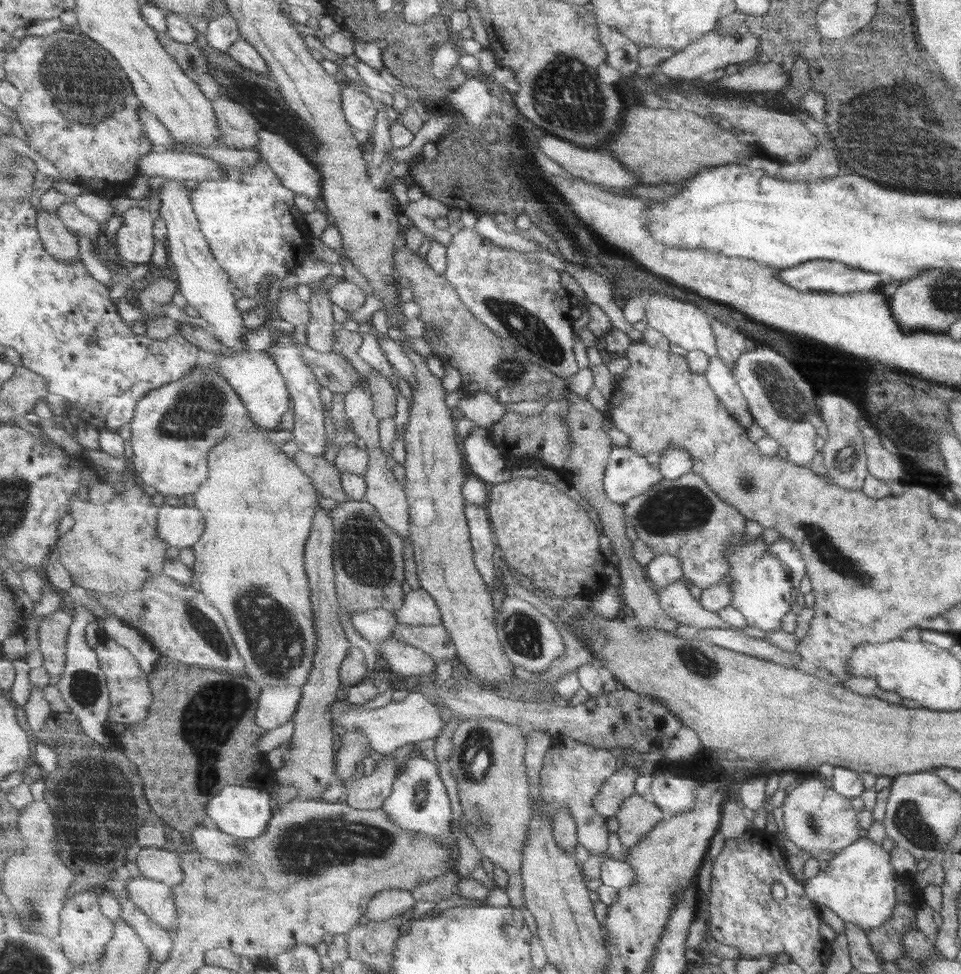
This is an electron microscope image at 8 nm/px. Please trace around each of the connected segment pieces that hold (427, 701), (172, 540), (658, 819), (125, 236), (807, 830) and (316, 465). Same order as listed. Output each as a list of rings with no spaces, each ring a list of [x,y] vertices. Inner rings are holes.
[[[411,692],[402,702],[392,701],[385,707],[375,709],[366,709],[364,706],[356,706],[349,713],[344,712],[342,715],[333,714],[333,723],[338,726],[343,726],[348,732],[364,731],[373,742],[374,750],[383,755],[391,755],[408,746],[408,744],[417,743],[424,745],[431,740],[440,738],[445,731],[448,723],[442,718],[441,708],[438,704],[424,694]]]
[[[163,505],[159,516],[159,533],[172,547],[193,548],[206,532],[207,520],[201,508]]]
[[[636,793],[624,801],[618,813],[618,834],[624,849],[636,849],[666,819],[665,812],[647,796]]]
[[[132,207],[122,215],[124,225],[118,232],[118,254],[131,266],[153,262],[157,245],[154,214],[146,208]]]
[[[821,777],[795,784],[785,797],[781,809],[787,838],[806,854],[836,854],[859,840],[861,828],[851,799],[826,787]]]
[[[299,450],[294,456],[295,461],[315,480],[315,485],[323,496],[340,503],[350,500],[343,483],[343,470],[332,465],[325,457],[316,456]]]

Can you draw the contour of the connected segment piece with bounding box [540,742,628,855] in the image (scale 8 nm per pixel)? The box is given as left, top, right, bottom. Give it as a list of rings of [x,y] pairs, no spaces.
[[[578,742],[578,746],[554,746],[547,751],[544,758],[540,773],[543,798],[554,810],[567,808],[572,811],[577,819],[580,843],[594,855],[606,853],[612,844],[606,817],[595,807],[597,794],[627,758],[615,756],[610,749],[583,742]]]

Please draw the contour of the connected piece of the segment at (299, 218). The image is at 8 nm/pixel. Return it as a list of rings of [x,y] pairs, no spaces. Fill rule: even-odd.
[[[264,160],[255,167],[228,167],[227,175],[220,180],[199,182],[195,190],[191,190],[191,199],[199,217],[202,231],[211,243],[218,262],[228,271],[234,286],[241,288],[246,297],[260,296],[260,286],[269,276],[286,280],[296,270],[308,254],[311,242],[310,232],[306,224],[305,213],[296,204],[296,192],[284,184],[275,168]]]

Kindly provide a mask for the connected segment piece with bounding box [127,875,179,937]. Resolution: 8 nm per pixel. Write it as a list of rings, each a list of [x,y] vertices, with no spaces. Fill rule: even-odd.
[[[144,875],[138,878],[129,877],[131,899],[157,923],[169,930],[174,937],[179,928],[179,906],[175,890],[168,884]]]

